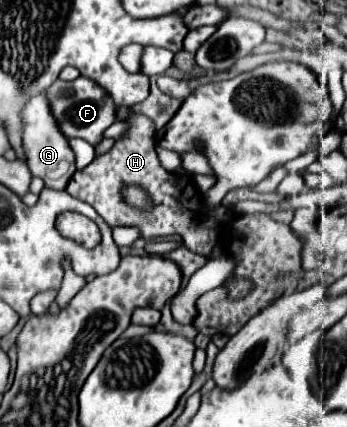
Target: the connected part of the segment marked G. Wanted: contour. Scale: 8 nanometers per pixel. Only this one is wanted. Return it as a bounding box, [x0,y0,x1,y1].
[20,90,76,190]

